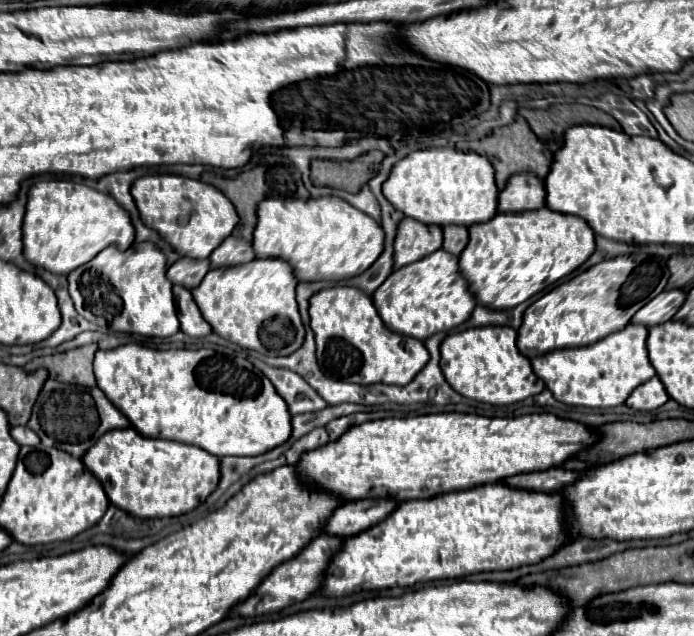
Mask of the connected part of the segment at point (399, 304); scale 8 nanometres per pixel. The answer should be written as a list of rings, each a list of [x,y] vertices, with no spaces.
[[[438,249],[428,257],[394,271],[376,289],[372,299],[380,319],[390,331],[420,341],[428,339],[438,331],[450,331],[458,327],[472,315],[476,307],[476,299],[468,291],[468,283],[458,269],[458,257],[446,253],[444,249]]]

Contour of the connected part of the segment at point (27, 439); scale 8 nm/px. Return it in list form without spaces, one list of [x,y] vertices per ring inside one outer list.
[[[12,427],[10,435],[14,437],[14,441],[18,445],[38,445],[40,443],[38,435],[32,429],[28,429],[28,427]]]

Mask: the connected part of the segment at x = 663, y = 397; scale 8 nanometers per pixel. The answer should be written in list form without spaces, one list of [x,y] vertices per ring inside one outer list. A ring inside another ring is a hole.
[[[652,377],[648,383],[644,383],[632,391],[626,405],[636,411],[654,411],[660,405],[664,405],[668,399],[670,397],[668,397],[664,385],[660,383],[660,379]]]

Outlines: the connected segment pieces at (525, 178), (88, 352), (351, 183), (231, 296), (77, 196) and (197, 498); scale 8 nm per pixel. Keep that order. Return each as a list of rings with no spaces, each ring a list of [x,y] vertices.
[[[516,173],[508,179],[504,191],[500,191],[498,211],[514,213],[514,211],[532,211],[546,205],[546,189],[544,181],[534,173]]]
[[[84,345],[78,349],[70,349],[64,353],[48,355],[48,357],[38,357],[32,359],[24,369],[26,373],[36,371],[36,369],[46,369],[50,379],[68,383],[68,385],[82,385],[82,387],[94,387],[94,373],[92,373],[92,359],[96,353],[98,345]]]
[[[372,151],[368,155],[362,155],[360,159],[340,165],[316,159],[312,161],[312,177],[316,183],[322,183],[330,189],[360,193],[362,185],[366,185],[372,179],[372,167],[378,167],[382,157],[384,157],[382,151]]]
[[[254,259],[236,267],[212,269],[192,295],[214,333],[240,345],[242,349],[280,357],[294,353],[304,343],[304,325],[294,297],[296,285],[298,281],[286,261]]]
[[[66,179],[40,181],[30,189],[24,215],[24,257],[32,265],[68,275],[114,243],[118,249],[128,249],[134,243],[134,229],[128,213],[110,195]]]
[[[114,429],[104,433],[88,453],[82,455],[82,463],[94,477],[102,483],[108,499],[112,505],[118,509],[140,517],[140,519],[160,519],[160,517],[176,517],[182,513],[192,511],[198,507],[218,485],[218,457],[212,457],[204,453],[204,449],[184,445],[184,443],[174,443],[174,441],[164,441],[164,439],[148,439],[142,437],[136,429]]]

